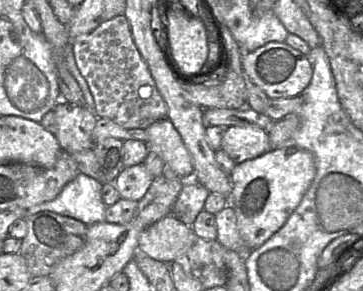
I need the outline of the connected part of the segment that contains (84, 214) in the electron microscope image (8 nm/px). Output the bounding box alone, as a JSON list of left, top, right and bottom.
[25,173,107,225]

